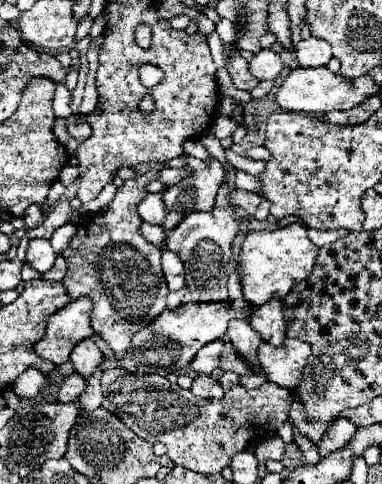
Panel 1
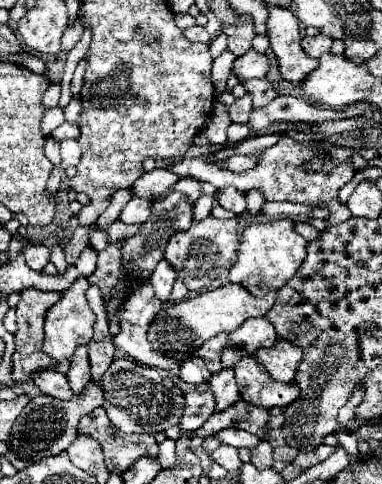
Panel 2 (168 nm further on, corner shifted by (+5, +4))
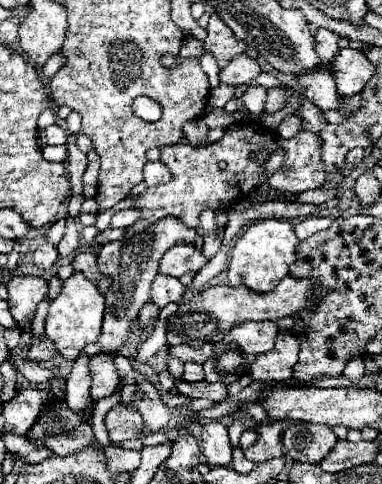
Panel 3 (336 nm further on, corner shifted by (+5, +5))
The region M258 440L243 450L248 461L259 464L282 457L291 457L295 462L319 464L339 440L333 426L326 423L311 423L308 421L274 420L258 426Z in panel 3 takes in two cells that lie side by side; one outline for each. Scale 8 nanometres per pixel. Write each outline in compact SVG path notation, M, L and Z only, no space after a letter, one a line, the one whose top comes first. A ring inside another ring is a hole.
M274 420L258 426L256 440L253 445L243 450L244 456L248 461L259 464L265 461L282 457L283 447L281 442L281 433L293 425L291 420Z
M295 421L281 433L283 454L295 462L319 464L338 441L333 426Z

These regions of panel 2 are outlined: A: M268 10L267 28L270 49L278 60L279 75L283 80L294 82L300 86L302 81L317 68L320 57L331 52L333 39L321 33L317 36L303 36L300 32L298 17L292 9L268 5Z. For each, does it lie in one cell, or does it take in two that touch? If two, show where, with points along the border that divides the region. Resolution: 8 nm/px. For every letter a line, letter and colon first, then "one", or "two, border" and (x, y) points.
A: two, border (305, 37), (300, 42), (303, 51), (317, 60)

